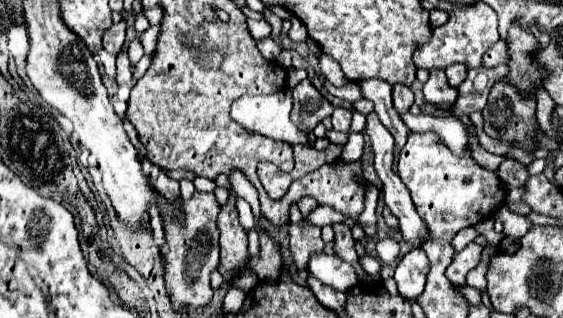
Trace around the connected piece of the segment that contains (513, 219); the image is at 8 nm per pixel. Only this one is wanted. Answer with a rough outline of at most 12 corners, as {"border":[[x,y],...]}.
{"border":[[499,206],[493,218],[505,224],[505,236],[523,236],[531,226],[525,216]]}

